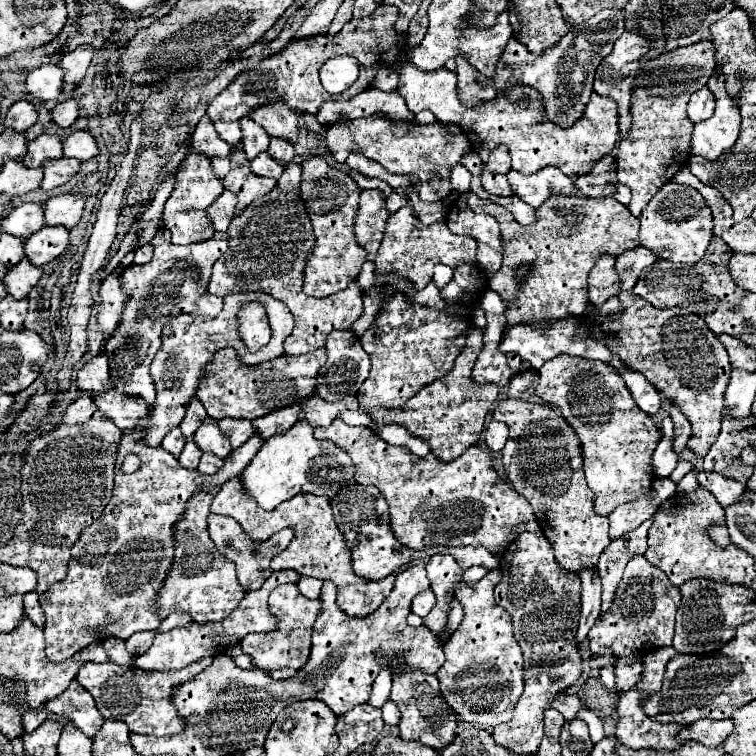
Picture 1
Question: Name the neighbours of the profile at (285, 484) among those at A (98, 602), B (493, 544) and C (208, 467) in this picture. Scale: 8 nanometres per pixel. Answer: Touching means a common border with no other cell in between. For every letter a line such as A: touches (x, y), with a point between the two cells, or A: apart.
A: touches (251, 459)
B: touches (338, 447)
C: apart

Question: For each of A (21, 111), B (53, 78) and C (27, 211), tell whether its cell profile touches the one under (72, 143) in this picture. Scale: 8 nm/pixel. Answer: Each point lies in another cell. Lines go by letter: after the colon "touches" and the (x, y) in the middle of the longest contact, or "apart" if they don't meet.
A: apart
B: apart
C: apart

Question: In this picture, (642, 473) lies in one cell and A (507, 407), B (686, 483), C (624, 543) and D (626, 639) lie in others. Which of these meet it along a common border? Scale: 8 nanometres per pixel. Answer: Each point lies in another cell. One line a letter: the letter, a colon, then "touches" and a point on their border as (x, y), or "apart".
A: touches (581, 456)
B: apart
C: apart
D: apart

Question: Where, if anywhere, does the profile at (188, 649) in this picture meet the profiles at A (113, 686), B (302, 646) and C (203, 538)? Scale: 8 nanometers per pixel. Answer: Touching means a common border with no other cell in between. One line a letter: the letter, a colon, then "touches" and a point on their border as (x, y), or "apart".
A: touches (172, 670)
B: touches (271, 613)
C: touches (223, 617)

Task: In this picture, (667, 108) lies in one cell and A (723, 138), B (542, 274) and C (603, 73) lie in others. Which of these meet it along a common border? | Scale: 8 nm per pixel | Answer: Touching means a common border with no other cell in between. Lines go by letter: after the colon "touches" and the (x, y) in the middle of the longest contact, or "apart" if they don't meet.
A: touches (691, 139)
B: touches (630, 212)
C: touches (630, 101)

